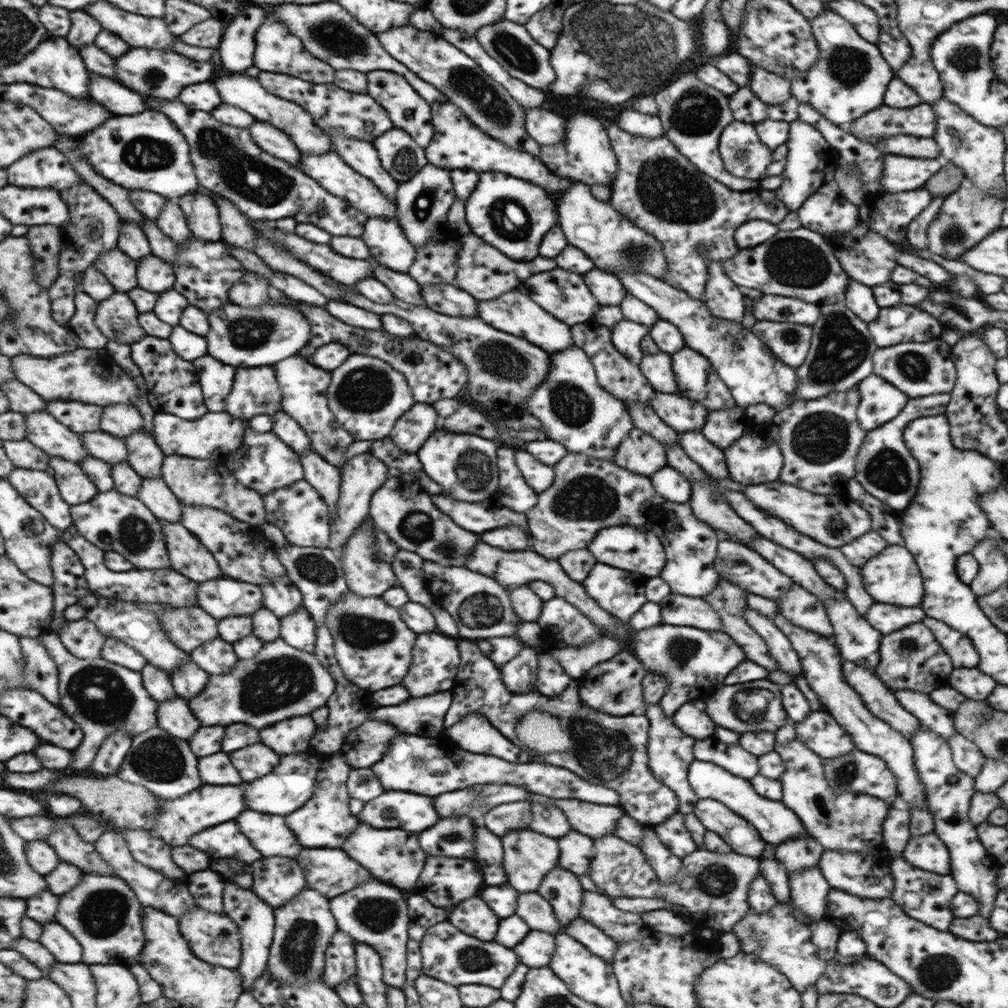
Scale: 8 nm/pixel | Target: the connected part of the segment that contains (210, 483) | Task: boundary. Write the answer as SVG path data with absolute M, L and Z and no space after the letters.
M165 456L161 469L161 477L182 504L217 508L254 526L267 520L262 495L236 480L225 464L186 456Z

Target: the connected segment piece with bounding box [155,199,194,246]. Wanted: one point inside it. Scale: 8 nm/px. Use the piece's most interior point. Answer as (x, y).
(171, 222)

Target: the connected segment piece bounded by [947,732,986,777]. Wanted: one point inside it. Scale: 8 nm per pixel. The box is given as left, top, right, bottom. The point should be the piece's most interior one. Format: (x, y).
(967, 757)

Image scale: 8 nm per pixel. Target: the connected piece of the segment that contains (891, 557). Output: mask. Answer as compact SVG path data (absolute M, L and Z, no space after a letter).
M902 544L888 545L876 556L859 566L864 588L875 602L894 604L900 607L920 607L924 598L923 580L920 569L910 551Z

